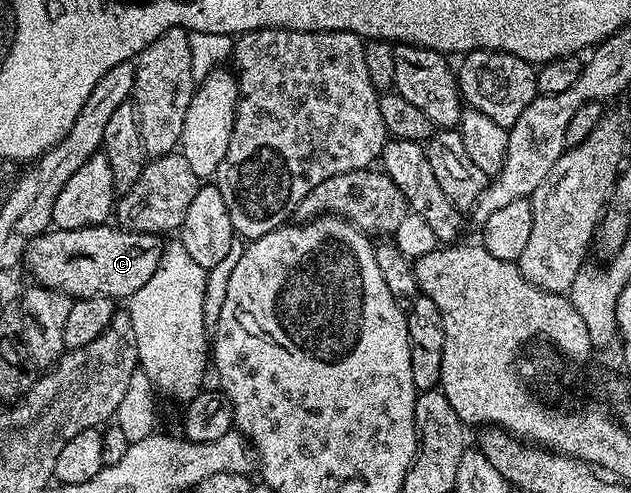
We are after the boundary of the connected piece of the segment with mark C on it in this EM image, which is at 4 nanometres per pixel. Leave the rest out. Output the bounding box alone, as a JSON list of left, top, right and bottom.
[22,222,161,302]

